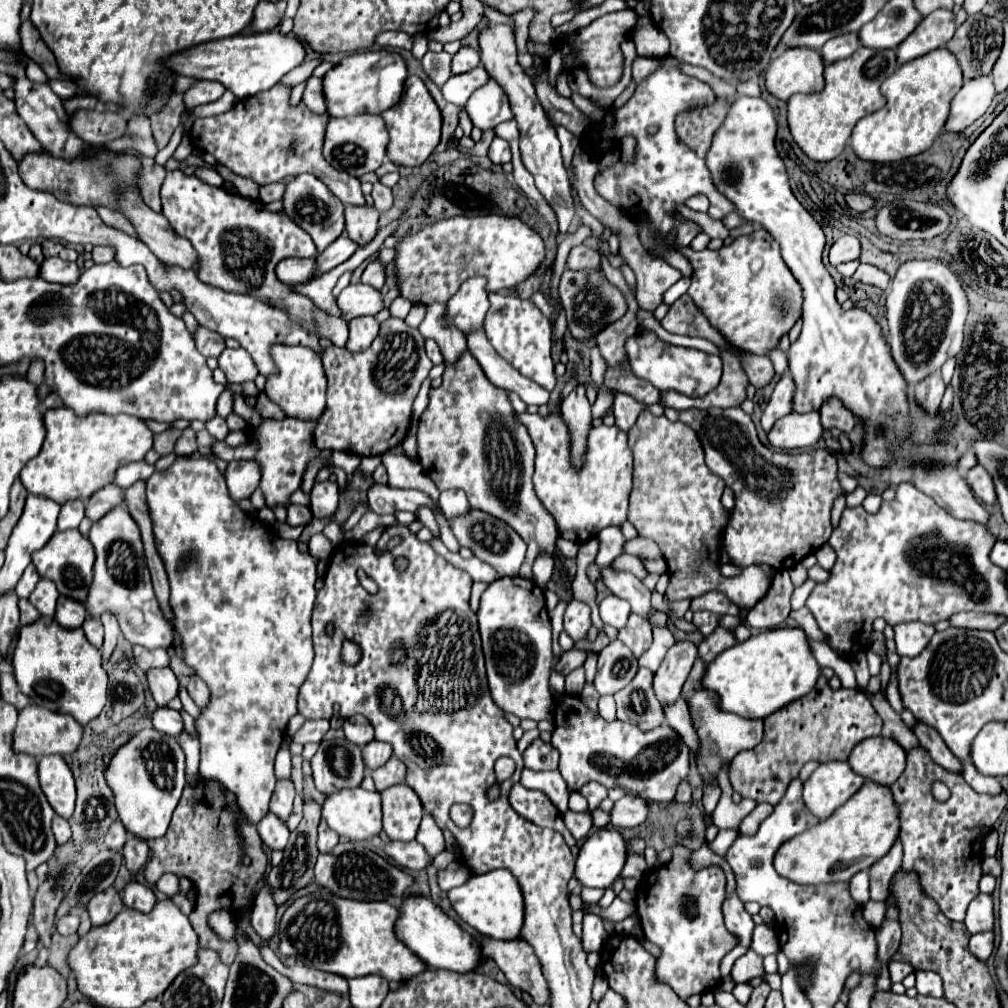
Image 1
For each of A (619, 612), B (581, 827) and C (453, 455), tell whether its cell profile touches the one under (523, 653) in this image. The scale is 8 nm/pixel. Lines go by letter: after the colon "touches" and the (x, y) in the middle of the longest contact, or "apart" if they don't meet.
A: apart
B: apart
C: touches (524, 577)

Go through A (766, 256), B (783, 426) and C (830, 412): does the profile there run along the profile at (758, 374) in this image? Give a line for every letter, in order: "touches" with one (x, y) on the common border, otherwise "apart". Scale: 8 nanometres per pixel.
A: touches (751, 352)
B: apart
C: apart

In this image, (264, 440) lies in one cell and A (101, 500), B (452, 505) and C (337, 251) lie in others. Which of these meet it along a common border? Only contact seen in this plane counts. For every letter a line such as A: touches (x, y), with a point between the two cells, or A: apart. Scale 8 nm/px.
A: apart
B: apart
C: apart

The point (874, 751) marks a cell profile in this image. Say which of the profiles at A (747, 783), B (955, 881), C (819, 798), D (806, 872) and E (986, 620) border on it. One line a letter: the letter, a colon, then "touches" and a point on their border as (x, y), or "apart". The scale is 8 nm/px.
A: touches (860, 741)
B: touches (902, 771)
C: touches (854, 770)
D: touches (878, 782)
E: apart

